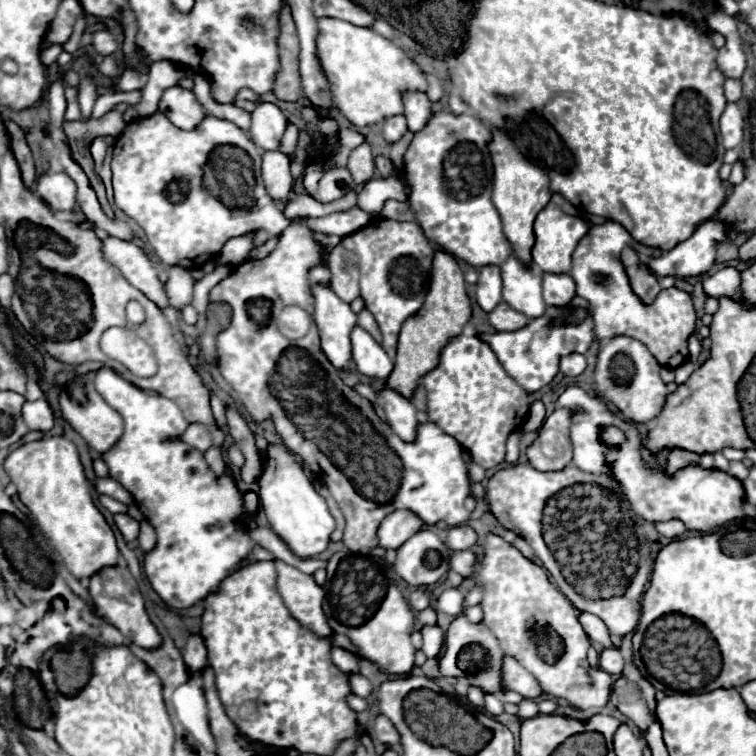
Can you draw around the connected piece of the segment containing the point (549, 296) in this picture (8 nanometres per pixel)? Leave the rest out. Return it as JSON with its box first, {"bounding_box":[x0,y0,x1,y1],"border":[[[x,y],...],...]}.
{"bounding_box":[542,273,576,305],"border":[[[542,273],[542,289],[544,301],[548,305],[568,305],[570,299],[576,295],[576,283],[566,273]]]}

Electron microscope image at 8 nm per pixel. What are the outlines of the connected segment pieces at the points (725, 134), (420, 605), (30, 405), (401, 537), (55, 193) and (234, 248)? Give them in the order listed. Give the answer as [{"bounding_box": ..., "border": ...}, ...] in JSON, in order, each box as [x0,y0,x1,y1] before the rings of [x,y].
[{"bounding_box":[720,103,744,149],"border":[[[728,103],[720,117],[720,133],[726,149],[736,149],[742,143],[742,127],[744,117],[740,113],[740,107],[736,103]]]},{"bounding_box":[408,589,430,613],"border":[[[418,589],[418,591],[412,591],[412,593],[410,593],[408,603],[410,603],[410,609],[418,613],[418,611],[422,611],[422,609],[426,609],[426,607],[430,605],[430,599],[426,597],[426,593],[424,593],[424,591],[420,591],[420,589]]]},{"bounding_box":[24,399,54,431],"border":[[[38,399],[38,401],[26,401],[24,409],[24,423],[32,429],[32,431],[50,431],[54,427],[54,411],[50,407],[50,403],[46,399]]]},{"bounding_box":[378,511,422,549],"border":[[[394,511],[390,513],[380,529],[378,529],[378,545],[382,549],[398,549],[406,539],[410,539],[416,531],[422,529],[422,521],[410,511]]]},{"bounding_box":[36,171,76,211],"border":[[[44,171],[38,177],[36,193],[48,203],[50,209],[70,211],[76,205],[76,183],[64,173],[48,173]]]},{"bounding_box":[220,233,254,265],"border":[[[248,233],[248,235],[242,235],[242,237],[234,237],[230,239],[222,251],[220,251],[220,259],[228,265],[238,265],[238,263],[244,263],[248,259],[248,253],[252,249],[252,237],[254,233]]]}]

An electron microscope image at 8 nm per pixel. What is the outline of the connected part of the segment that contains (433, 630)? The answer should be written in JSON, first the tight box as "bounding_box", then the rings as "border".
{"bounding_box":[420,625,444,659],"border":[[[438,625],[424,627],[420,633],[422,633],[422,651],[424,651],[424,655],[428,659],[436,659],[440,655],[440,649],[442,649],[444,633],[440,631]]]}

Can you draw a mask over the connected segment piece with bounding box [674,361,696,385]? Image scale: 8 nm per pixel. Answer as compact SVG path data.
M690 361L682 363L680 367L676 367L676 369L674 369L674 371L676 371L676 383L682 385L682 383L684 383L692 373L694 373L694 369L696 369L696 367L694 367Z

